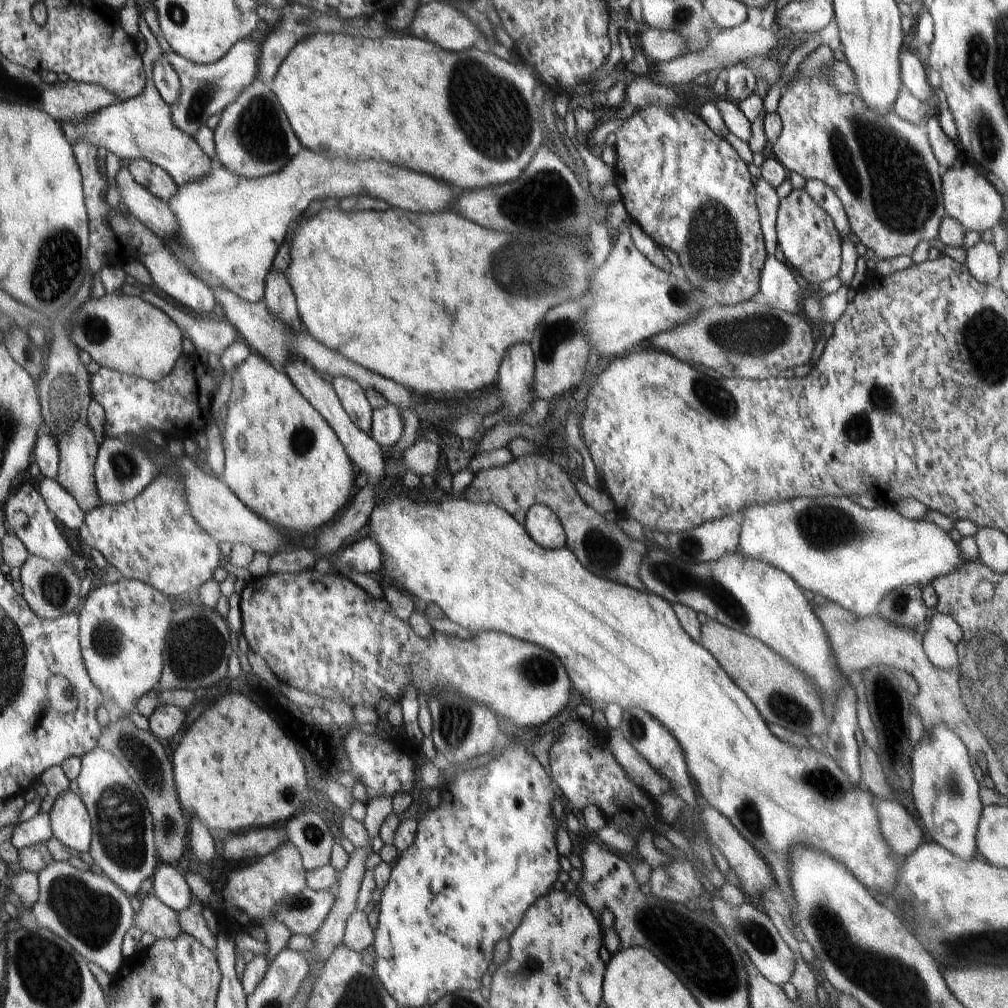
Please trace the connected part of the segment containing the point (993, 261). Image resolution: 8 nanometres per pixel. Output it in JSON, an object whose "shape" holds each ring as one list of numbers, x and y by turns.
{"shape":[[984,241,978,242,970,248,966,248,966,262,965,265,981,283,996,285,1001,270,1001,254,994,248,993,243,986,243]]}

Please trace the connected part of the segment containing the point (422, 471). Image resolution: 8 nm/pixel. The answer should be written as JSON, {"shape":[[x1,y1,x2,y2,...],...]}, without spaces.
{"shape":[[421,438,420,442,415,442,412,448,404,452,402,461,408,472,413,472,421,478,432,476,438,469,440,450,440,446,434,442]]}

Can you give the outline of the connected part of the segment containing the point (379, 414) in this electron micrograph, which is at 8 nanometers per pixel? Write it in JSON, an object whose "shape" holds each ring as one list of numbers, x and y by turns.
{"shape":[[388,404,384,408,373,409,369,435,380,446,393,447,402,438,402,432,404,420,398,407]]}

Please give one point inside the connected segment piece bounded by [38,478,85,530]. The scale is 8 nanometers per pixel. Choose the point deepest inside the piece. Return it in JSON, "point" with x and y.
{"point":[65,509]}

